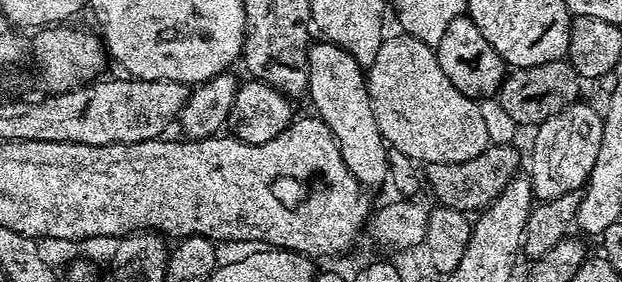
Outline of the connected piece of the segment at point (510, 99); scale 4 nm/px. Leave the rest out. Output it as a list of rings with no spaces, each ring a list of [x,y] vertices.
[[[550,61],[537,64],[536,67],[514,68],[504,76],[497,98],[516,126],[531,125],[537,127],[545,119],[559,114],[565,107],[578,102],[582,80],[579,73],[572,67],[570,61]]]

